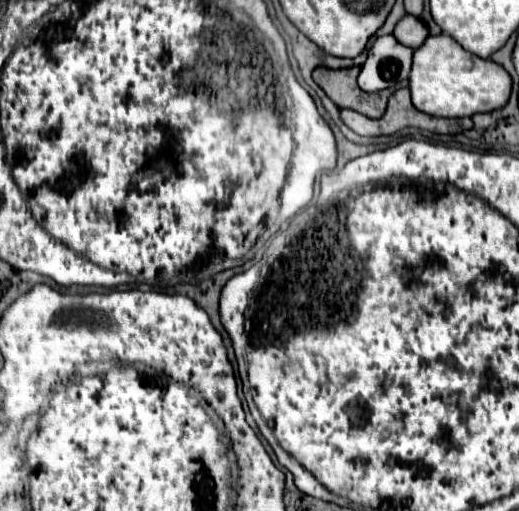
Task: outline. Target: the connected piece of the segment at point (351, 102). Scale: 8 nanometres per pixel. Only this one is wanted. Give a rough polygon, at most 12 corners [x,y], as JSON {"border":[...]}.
{"border":[[319,66],[313,80],[339,108],[381,118],[389,90],[357,86],[359,66]]}

